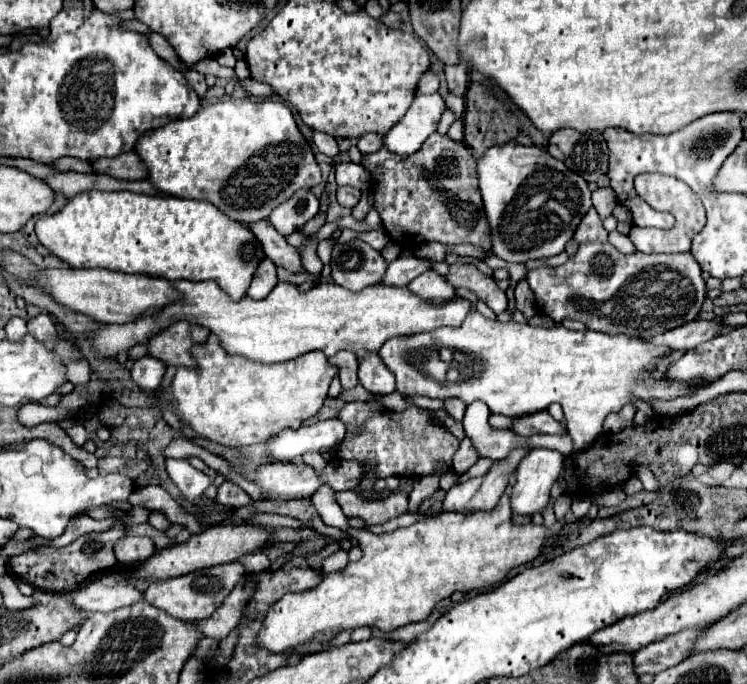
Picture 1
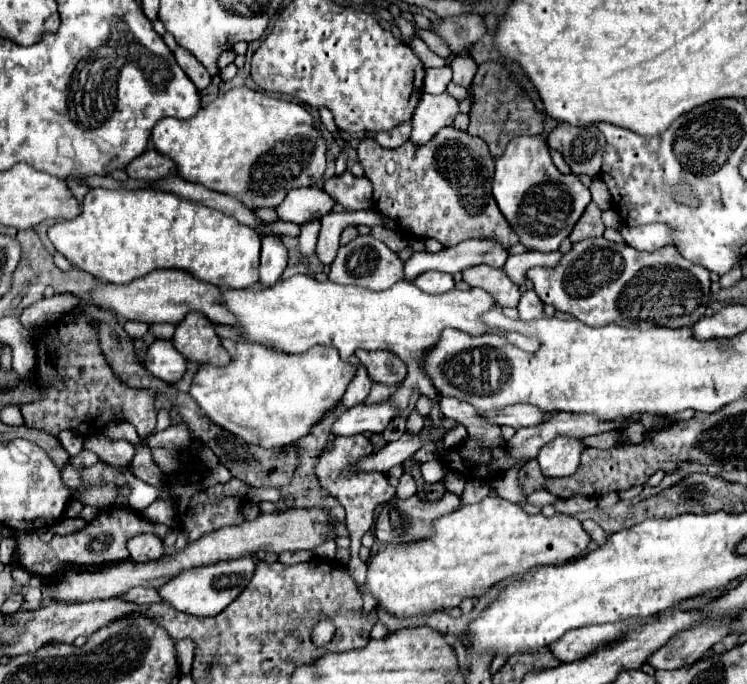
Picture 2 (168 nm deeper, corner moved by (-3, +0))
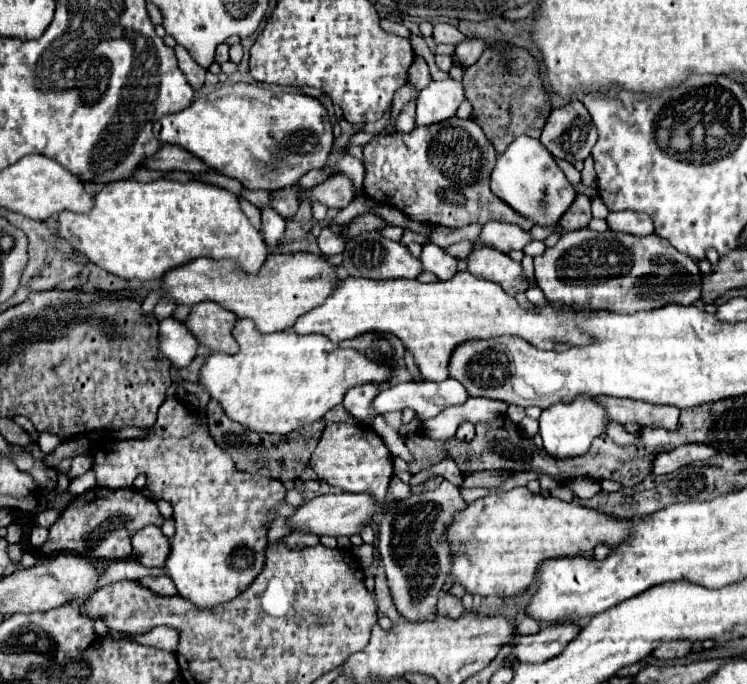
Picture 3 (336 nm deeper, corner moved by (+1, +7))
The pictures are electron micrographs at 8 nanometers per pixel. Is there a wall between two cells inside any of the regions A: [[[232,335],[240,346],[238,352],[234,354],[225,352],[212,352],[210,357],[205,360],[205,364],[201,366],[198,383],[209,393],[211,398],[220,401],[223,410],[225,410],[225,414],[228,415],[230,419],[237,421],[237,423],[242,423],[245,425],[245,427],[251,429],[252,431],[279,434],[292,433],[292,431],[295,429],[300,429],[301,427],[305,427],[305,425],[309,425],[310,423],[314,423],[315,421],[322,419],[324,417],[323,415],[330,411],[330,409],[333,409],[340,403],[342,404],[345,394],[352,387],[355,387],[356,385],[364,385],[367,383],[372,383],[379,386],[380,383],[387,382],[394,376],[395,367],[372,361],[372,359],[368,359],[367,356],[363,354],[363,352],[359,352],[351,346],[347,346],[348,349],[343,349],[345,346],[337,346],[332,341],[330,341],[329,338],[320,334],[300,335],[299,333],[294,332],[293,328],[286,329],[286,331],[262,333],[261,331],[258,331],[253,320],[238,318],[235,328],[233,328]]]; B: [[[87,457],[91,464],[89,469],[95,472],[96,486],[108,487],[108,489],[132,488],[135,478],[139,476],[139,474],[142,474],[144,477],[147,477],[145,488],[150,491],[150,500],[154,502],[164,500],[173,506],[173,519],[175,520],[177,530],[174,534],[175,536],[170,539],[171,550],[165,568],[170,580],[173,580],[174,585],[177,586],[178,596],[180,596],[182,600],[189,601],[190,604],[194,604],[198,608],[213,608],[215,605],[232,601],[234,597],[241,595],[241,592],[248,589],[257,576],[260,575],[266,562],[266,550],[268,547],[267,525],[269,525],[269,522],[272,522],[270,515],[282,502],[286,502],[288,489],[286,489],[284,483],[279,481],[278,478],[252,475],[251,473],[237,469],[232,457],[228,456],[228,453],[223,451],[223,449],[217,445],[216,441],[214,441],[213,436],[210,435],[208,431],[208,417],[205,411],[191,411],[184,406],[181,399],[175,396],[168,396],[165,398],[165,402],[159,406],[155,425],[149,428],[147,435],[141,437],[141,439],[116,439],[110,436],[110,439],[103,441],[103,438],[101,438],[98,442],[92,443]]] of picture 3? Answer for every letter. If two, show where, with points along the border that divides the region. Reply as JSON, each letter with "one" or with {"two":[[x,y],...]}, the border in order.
{"A":"one","B":"one"}

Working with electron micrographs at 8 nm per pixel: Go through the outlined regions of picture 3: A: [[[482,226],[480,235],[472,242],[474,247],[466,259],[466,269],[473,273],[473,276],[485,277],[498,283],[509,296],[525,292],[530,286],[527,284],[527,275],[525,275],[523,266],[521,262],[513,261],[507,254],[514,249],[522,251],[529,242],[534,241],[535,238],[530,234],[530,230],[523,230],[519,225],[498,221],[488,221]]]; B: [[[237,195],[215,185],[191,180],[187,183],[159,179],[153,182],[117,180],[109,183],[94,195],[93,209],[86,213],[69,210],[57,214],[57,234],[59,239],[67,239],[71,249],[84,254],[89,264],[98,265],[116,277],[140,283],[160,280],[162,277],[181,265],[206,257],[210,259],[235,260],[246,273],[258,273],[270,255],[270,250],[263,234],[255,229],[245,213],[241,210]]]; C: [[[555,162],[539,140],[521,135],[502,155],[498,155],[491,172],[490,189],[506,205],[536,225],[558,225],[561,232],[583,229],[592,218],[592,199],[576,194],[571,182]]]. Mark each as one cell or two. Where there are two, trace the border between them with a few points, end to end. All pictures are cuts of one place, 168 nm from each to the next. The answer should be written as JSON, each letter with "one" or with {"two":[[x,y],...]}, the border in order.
{"A":{"two":[[474,247],[485,244],[506,254]]},"B":"one","C":{"two":[[576,194],[568,208],[561,215],[557,222],[558,224]]}}

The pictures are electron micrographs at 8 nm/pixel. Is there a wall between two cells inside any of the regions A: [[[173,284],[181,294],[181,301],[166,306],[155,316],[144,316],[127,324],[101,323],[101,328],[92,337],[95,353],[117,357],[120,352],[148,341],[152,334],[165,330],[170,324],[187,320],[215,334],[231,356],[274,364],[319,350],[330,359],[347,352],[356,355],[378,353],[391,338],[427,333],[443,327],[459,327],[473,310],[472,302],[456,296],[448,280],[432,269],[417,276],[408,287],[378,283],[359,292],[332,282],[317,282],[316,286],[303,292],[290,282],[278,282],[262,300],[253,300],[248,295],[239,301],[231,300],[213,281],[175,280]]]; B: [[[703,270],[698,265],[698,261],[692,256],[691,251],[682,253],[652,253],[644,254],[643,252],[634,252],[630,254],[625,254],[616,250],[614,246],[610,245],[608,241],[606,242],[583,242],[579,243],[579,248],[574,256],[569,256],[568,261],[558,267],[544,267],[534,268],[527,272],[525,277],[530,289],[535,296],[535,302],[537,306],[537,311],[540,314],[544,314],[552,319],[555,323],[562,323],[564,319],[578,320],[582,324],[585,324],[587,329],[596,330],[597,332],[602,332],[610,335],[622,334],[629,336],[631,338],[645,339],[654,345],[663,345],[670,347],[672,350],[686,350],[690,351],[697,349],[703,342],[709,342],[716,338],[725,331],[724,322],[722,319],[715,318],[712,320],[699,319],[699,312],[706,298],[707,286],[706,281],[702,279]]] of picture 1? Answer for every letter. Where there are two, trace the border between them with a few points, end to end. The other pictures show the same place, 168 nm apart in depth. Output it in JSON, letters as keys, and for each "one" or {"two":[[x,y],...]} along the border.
{"A":{"two":[[406,287],[423,299],[435,298],[438,301],[444,301],[456,296]]},"B":{"two":[[698,319],[681,323],[672,329],[646,339]]}}

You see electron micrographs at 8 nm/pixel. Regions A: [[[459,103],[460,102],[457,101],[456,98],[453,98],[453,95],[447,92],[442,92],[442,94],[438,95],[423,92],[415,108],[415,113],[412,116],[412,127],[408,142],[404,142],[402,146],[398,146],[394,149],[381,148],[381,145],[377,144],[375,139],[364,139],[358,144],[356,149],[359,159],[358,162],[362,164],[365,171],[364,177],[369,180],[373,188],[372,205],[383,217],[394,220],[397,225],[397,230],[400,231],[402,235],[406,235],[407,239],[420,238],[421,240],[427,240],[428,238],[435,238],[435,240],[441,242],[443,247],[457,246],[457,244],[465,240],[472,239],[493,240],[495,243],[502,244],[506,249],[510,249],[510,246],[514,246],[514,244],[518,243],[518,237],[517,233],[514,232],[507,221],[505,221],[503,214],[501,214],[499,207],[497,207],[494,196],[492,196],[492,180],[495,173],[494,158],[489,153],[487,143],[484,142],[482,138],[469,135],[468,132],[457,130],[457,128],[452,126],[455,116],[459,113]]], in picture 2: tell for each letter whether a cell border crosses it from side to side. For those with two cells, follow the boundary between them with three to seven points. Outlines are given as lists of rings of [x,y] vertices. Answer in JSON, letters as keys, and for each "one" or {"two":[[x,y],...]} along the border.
{"A":{"two":[[451,125],[439,129],[422,144],[408,141]]}}

